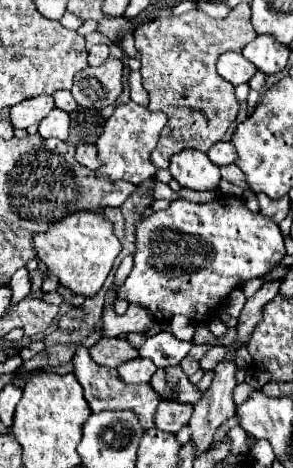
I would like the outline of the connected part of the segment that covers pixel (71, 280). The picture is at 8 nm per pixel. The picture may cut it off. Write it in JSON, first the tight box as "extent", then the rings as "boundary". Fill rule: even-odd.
{"extent":[33,211,121,297],"boundary":[[[77,211],[51,223],[45,233],[35,233],[33,249],[37,259],[51,269],[61,285],[69,287],[73,293],[91,297],[107,279],[117,255],[121,253],[121,243],[113,233],[113,225],[101,211]]]}

